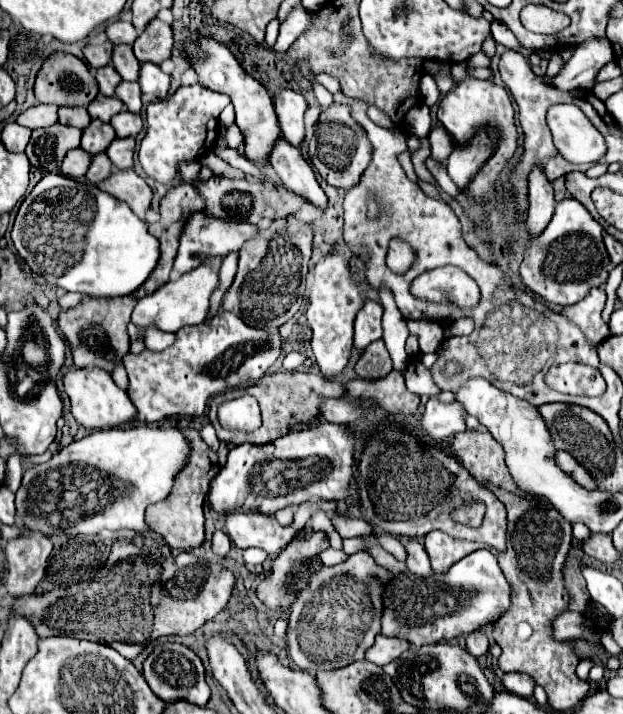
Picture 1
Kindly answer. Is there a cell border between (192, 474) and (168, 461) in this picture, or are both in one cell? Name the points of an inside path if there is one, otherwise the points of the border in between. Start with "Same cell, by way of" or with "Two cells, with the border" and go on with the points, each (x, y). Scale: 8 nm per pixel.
Two cells, with the border (145, 511), (147, 507), (165, 500), (170, 495), (178, 474), (185, 468), (189, 460), (190, 443), (184, 434), (183, 428)

